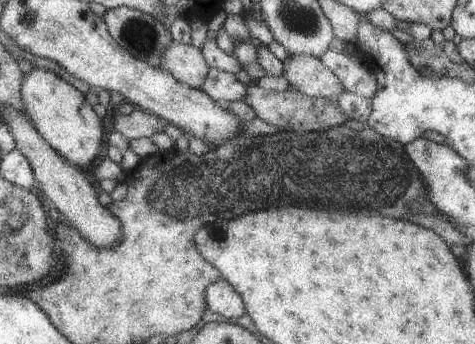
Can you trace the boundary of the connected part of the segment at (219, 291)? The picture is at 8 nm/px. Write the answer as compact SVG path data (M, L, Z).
M219 278L205 289L205 307L225 319L231 320L245 314L241 297L233 291L233 287Z

